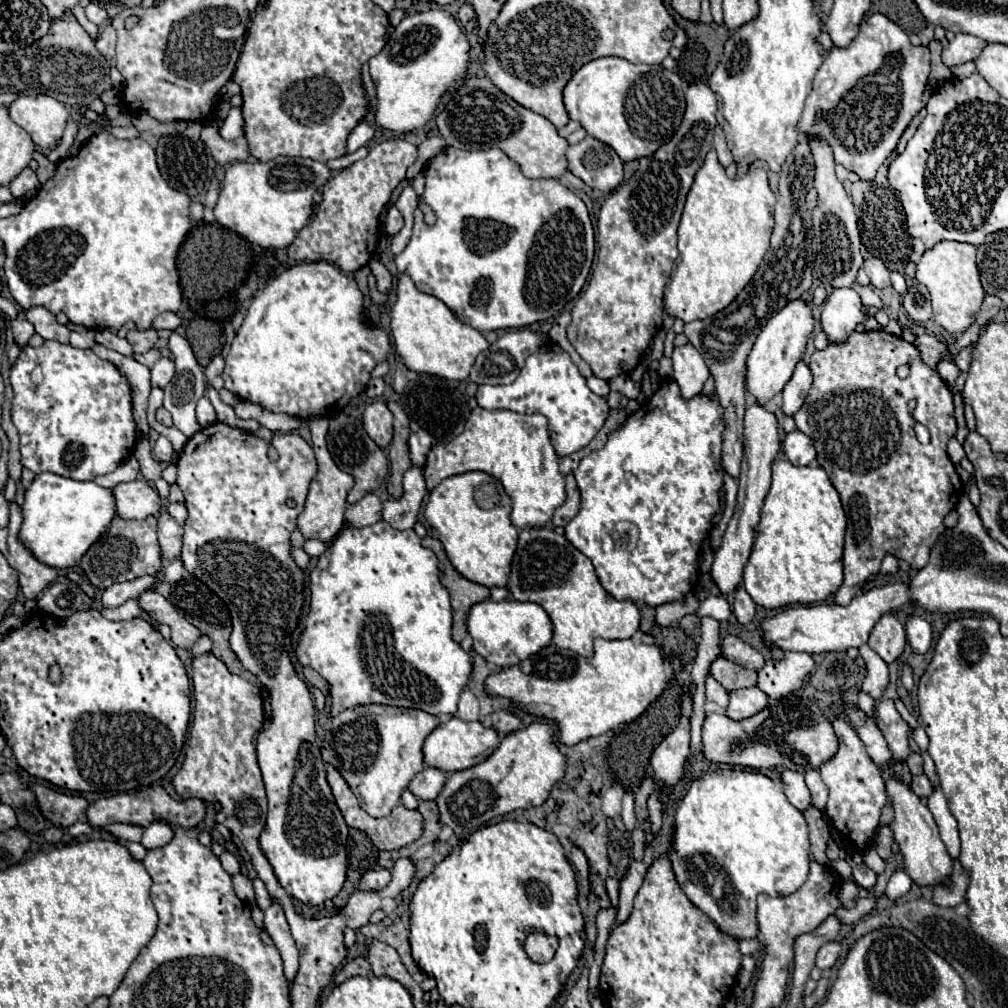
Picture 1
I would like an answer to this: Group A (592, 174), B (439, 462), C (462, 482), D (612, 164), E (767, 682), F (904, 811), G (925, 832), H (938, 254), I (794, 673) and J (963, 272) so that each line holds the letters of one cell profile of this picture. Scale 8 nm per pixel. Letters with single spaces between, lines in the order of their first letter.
A D
B
C
E I
F G
H J

